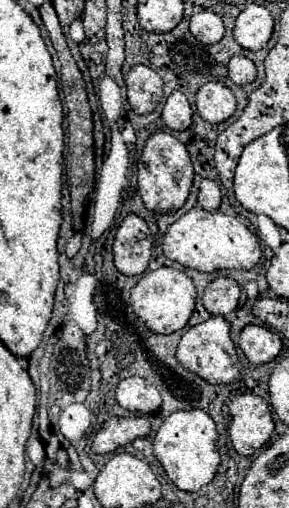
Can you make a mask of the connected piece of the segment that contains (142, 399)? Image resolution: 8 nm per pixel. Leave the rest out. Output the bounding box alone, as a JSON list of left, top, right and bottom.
[116,377,162,413]

